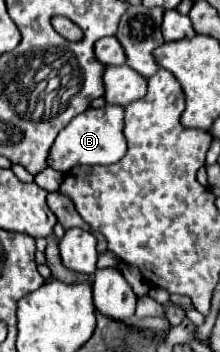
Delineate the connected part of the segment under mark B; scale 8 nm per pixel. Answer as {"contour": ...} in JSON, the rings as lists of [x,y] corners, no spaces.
{"contour":[[[106,105],[102,109],[86,109],[80,117],[72,119],[68,127],[60,131],[50,149],[50,167],[58,171],[70,171],[76,165],[112,165],[126,155],[126,137],[122,133],[124,109],[116,105]]]}

